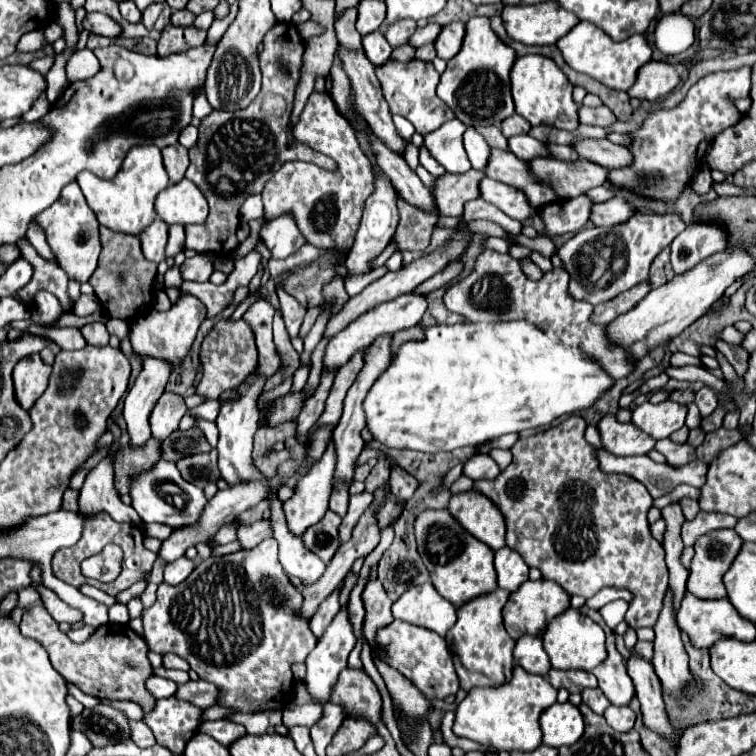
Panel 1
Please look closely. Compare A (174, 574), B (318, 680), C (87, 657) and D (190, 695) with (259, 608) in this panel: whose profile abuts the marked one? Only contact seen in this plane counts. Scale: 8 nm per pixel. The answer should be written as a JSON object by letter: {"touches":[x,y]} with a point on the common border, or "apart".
{"A":{"touches":[184,580]},"B":{"touches":[310,650]},"C":{"touches":[146,642]},"D":{"touches":[215,684]}}

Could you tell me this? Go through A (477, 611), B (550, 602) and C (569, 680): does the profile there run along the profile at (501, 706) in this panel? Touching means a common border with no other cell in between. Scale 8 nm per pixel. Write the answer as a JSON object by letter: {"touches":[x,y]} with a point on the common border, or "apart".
{"A":{"touches":[486,686]},"B":"apart","C":{"touches":[550,683]}}

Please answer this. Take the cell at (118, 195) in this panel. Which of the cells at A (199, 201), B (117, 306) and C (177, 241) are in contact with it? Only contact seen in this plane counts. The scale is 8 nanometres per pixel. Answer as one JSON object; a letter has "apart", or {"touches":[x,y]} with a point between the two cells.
{"A":{"touches":[156,198]},"B":{"touches":[118,231]},"C":"apart"}

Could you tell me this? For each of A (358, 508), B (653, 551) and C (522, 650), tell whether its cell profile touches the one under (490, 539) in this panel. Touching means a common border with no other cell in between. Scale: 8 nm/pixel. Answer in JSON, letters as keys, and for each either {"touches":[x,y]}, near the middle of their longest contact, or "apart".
{"A":"apart","B":{"touches":[498,509]},"C":"apart"}

